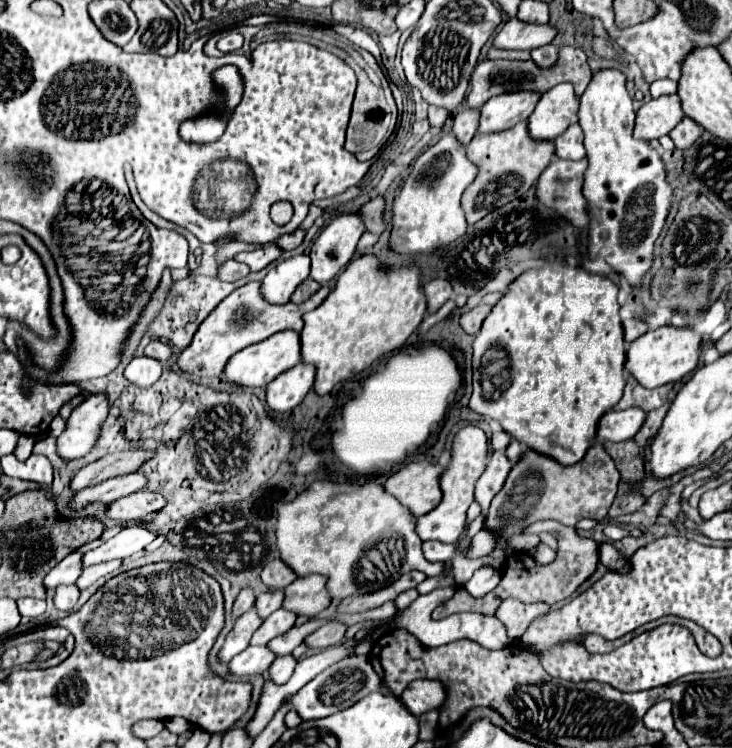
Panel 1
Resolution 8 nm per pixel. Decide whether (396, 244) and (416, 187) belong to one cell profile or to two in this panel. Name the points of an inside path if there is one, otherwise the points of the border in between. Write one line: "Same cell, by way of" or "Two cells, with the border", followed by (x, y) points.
Same cell, by way of (411, 216)

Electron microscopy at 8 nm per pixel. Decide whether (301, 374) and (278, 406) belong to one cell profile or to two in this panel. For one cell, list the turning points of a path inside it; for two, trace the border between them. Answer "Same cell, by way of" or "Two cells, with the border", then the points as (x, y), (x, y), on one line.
Same cell, by way of (290, 388)

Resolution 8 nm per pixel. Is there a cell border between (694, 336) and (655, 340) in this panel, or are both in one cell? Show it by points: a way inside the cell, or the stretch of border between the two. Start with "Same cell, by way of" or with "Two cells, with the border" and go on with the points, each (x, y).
Same cell, by way of (665, 341)

